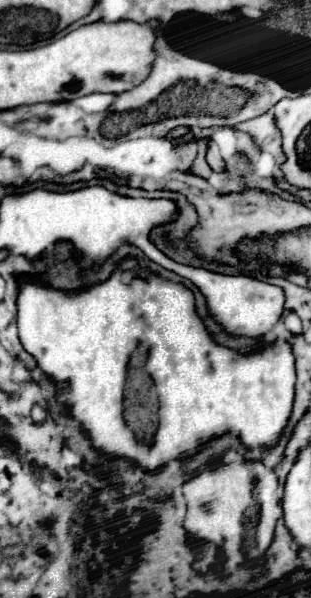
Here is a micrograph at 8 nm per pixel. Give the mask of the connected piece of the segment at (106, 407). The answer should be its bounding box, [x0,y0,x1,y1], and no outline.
[17,259,295,471]

